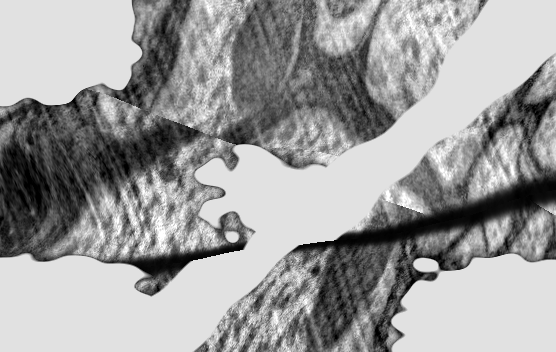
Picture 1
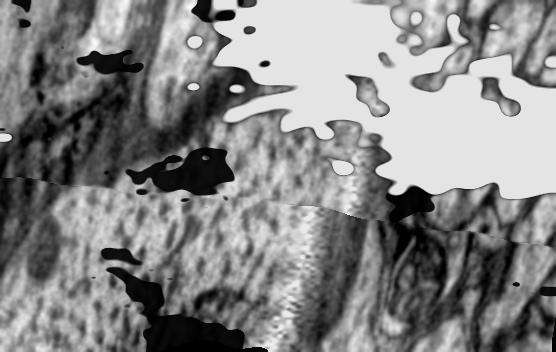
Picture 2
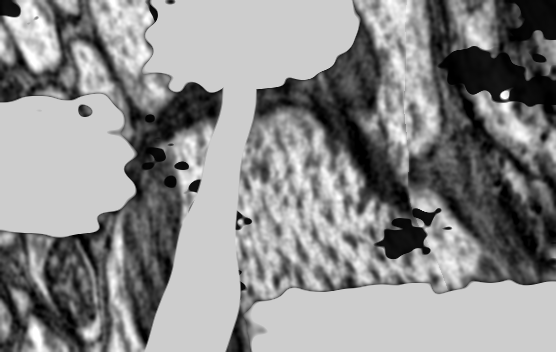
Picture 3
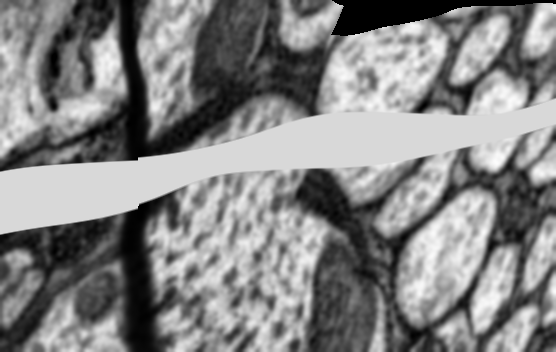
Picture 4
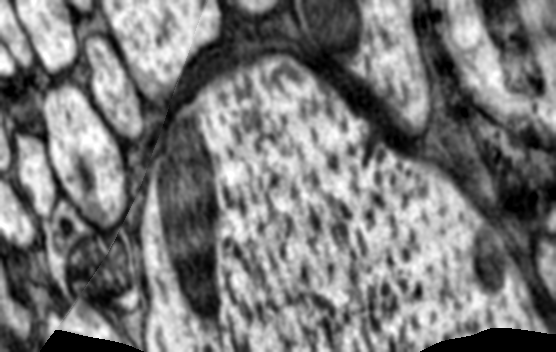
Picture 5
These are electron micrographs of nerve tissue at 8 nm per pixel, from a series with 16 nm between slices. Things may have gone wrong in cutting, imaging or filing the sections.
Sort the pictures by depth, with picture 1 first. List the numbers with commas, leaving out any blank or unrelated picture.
1, 4, 3, 2, 5

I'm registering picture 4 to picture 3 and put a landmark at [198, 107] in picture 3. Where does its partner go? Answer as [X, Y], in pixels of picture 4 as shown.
[312, 189]

